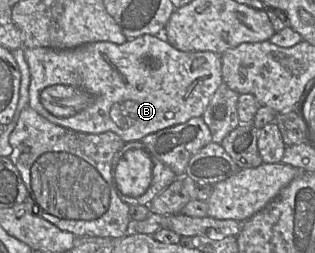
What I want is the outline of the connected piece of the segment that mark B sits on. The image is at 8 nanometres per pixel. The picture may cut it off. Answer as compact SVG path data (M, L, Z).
M142 35L129 39L125 43L115 44L99 41L77 46L70 50L55 50L50 48L25 48L24 55L30 71L29 106L50 122L83 133L98 134L114 132L124 142L141 140L148 134L162 129L182 124L194 117L202 117L211 97L223 83L221 73L221 55L211 51L184 52L174 48L162 35Z

